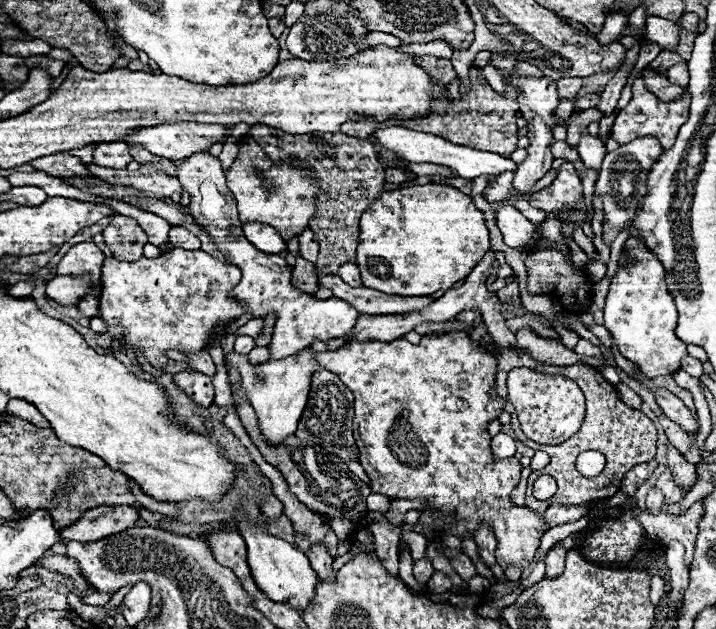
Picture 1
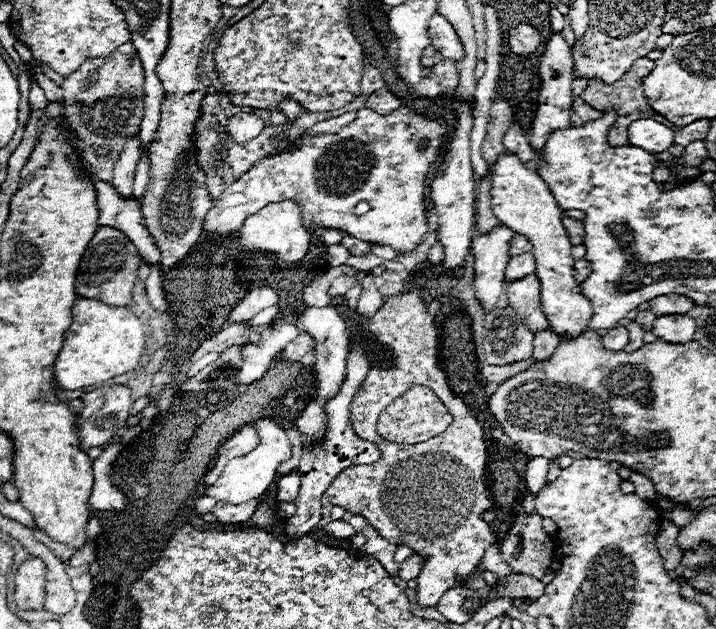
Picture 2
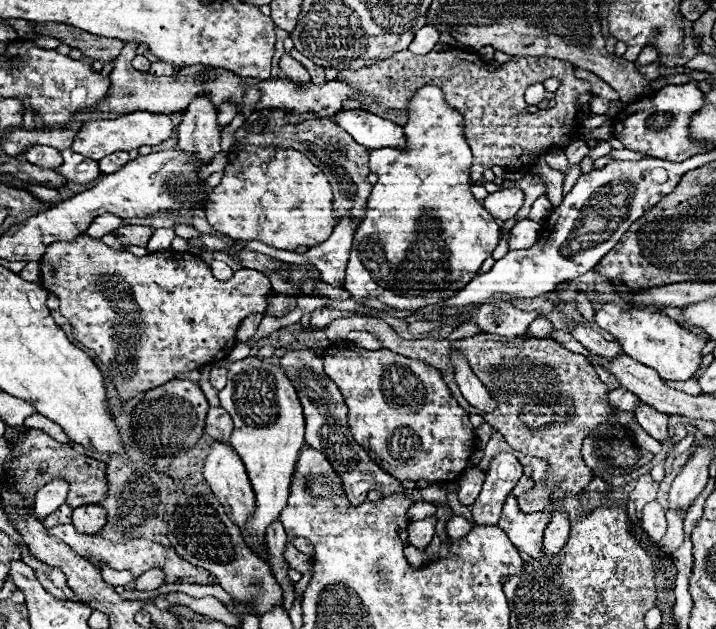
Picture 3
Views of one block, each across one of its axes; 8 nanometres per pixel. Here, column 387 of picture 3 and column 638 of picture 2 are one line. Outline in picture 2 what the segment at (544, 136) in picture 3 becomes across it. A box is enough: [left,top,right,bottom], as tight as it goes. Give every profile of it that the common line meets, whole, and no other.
[582,58,662,146]

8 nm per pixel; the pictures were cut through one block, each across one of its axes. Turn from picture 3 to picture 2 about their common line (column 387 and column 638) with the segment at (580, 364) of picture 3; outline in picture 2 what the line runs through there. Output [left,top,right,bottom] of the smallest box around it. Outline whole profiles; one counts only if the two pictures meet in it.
[624,320,646,352]

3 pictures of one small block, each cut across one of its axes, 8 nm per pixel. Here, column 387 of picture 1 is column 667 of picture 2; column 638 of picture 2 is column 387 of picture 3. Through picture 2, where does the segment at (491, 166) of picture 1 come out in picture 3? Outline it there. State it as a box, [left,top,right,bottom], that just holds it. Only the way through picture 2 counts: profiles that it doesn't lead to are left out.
[334,110,406,150]

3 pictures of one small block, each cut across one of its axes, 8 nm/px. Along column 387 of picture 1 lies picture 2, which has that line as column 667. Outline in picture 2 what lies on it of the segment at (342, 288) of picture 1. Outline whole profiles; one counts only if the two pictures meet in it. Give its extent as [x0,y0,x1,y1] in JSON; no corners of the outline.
[648,294,694,316]

